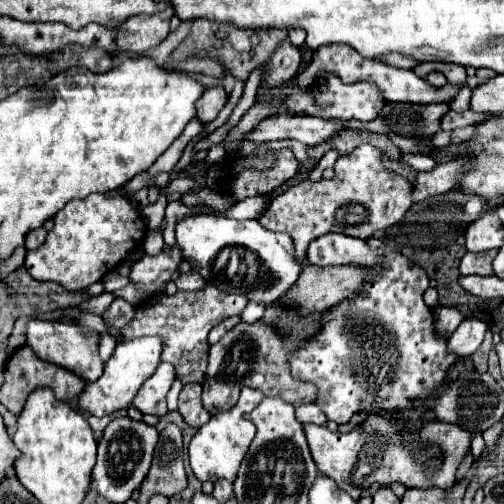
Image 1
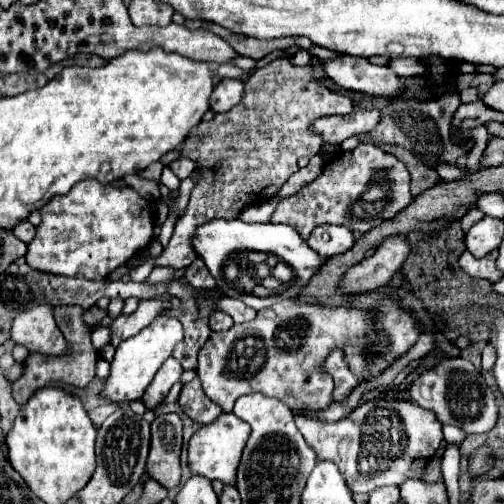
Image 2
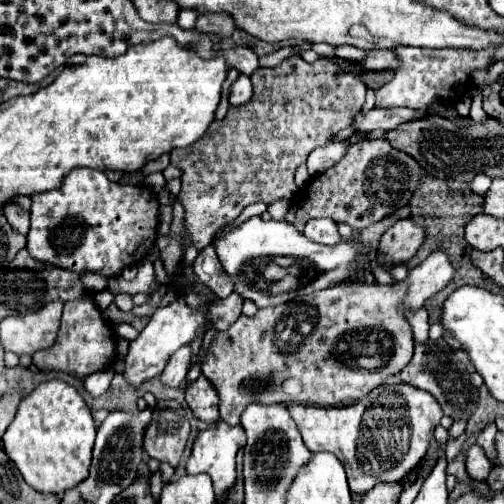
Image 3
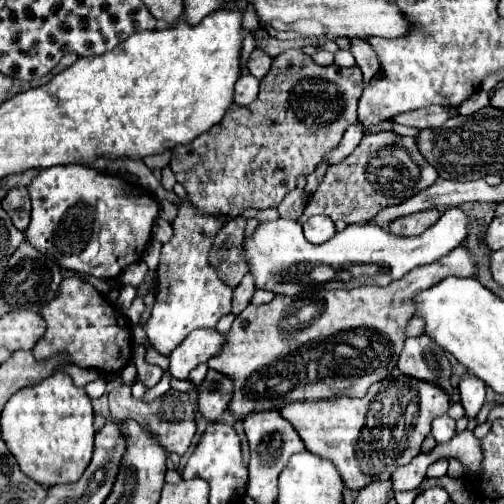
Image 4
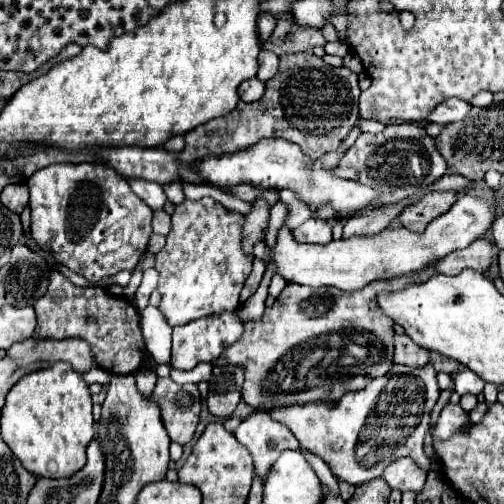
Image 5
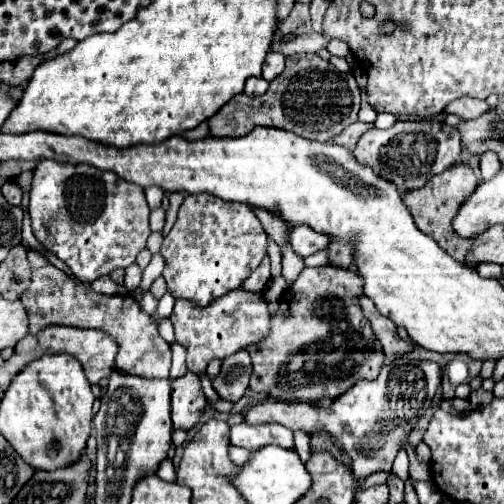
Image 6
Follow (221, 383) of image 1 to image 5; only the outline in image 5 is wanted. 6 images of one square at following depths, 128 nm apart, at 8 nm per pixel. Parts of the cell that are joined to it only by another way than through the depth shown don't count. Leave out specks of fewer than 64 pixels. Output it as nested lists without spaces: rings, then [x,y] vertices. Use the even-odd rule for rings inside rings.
[[[478,238],[476,242],[472,242],[470,246],[466,246],[464,250],[456,250],[452,252],[448,258],[442,258],[436,264],[436,274],[460,274],[462,270],[470,268],[476,272],[486,272],[492,260],[492,244],[486,238]],[[418,272],[400,276],[386,282],[368,284],[356,292],[344,292],[338,288],[308,288],[298,284],[288,284],[276,302],[264,310],[262,318],[244,322],[244,332],[236,344],[224,350],[212,364],[214,366],[240,366],[244,368],[244,386],[242,400],[256,410],[274,410],[290,404],[306,402],[330,402],[340,400],[348,392],[364,390],[366,384],[374,378],[386,376],[392,368],[394,356],[394,322],[382,312],[376,302],[380,292],[396,292],[408,284],[420,282]]]

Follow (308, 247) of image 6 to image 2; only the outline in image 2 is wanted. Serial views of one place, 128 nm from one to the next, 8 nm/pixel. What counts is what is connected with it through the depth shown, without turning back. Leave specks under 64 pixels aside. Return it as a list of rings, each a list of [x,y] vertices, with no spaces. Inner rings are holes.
[[[334,224],[316,226],[312,236],[308,238],[308,246],[314,252],[320,252],[322,258],[332,258],[332,256],[344,254],[354,246],[354,242],[356,242],[356,238],[352,236],[352,232],[348,228],[340,228]]]

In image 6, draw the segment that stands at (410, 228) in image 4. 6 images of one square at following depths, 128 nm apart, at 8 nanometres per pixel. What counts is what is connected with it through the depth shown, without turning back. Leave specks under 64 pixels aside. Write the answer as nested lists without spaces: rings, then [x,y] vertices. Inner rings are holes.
[[[460,164],[460,166],[448,168],[440,176],[432,176],[432,180],[428,180],[428,184],[424,188],[412,190],[412,192],[404,194],[404,198],[402,198],[404,204],[408,206],[410,214],[414,216],[414,222],[416,222],[418,230],[428,234],[428,236],[432,236],[440,244],[440,248],[444,248],[458,262],[464,262],[468,250],[472,248],[472,240],[474,238],[464,240],[464,238],[456,236],[452,232],[452,224],[450,222],[452,222],[452,216],[460,210],[462,200],[466,200],[474,192],[476,186],[478,186],[478,182],[476,182],[476,176],[474,176],[472,168]]]

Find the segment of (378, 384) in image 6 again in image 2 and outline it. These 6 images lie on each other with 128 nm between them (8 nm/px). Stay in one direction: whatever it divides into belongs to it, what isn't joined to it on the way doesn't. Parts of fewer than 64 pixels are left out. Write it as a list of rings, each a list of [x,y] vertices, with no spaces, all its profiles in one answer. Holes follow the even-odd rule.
[[[402,400],[364,402],[348,418],[342,418],[342,420],[332,422],[332,424],[318,422],[318,420],[304,418],[304,416],[296,416],[296,426],[302,432],[304,440],[314,448],[318,460],[330,460],[338,466],[340,474],[346,480],[346,486],[354,494],[372,492],[372,490],[376,490],[380,486],[388,486],[388,484],[400,486],[408,478],[422,478],[428,460],[436,454],[436,450],[440,448],[440,444],[444,440],[442,424],[436,420],[436,416],[432,416],[432,412],[420,408],[416,402],[402,402]]]

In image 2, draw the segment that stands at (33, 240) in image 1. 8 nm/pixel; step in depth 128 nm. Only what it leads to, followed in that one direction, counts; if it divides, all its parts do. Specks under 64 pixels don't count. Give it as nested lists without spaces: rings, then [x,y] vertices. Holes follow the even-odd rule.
[[[24,220],[24,222],[20,222],[20,224],[16,224],[16,228],[12,230],[14,232],[14,236],[16,238],[20,238],[22,242],[32,242],[34,240],[34,236],[36,236],[36,228],[28,222],[28,220]]]

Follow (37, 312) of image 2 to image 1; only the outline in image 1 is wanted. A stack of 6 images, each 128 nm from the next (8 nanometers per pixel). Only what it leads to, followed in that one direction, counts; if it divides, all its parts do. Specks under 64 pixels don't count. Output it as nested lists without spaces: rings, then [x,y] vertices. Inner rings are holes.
[[[30,320],[26,328],[26,344],[36,352],[40,360],[64,366],[86,382],[96,382],[102,376],[104,362],[98,356],[99,334],[94,330],[84,330],[74,324],[50,322],[50,320]]]

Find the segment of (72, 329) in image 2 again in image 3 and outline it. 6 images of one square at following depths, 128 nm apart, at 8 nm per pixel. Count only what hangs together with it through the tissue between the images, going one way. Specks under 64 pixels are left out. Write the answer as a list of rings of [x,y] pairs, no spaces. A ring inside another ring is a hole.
[[[88,294],[80,300],[66,302],[64,316],[62,316],[62,328],[60,328],[56,344],[52,348],[40,350],[32,356],[32,362],[40,370],[66,372],[66,374],[72,374],[76,378],[86,378],[98,370],[104,370],[104,368],[112,366],[114,360],[116,360],[114,334],[112,334],[108,322],[102,318],[102,312],[94,304],[92,296],[88,296]]]

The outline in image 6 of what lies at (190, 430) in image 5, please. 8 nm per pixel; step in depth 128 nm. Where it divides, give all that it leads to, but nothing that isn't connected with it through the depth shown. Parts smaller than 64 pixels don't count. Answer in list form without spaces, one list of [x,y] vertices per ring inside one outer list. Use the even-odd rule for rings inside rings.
[[[192,372],[186,376],[172,380],[172,396],[170,396],[170,412],[172,424],[176,430],[190,430],[202,416],[206,406],[206,396],[200,386],[200,378]]]

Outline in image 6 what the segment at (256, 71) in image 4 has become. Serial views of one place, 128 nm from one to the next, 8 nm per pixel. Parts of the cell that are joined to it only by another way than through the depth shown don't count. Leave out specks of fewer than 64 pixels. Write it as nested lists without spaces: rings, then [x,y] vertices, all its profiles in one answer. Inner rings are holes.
[[[268,52],[266,60],[264,60],[264,68],[262,68],[262,78],[264,80],[274,80],[280,72],[284,70],[284,56],[276,54],[276,52]]]

